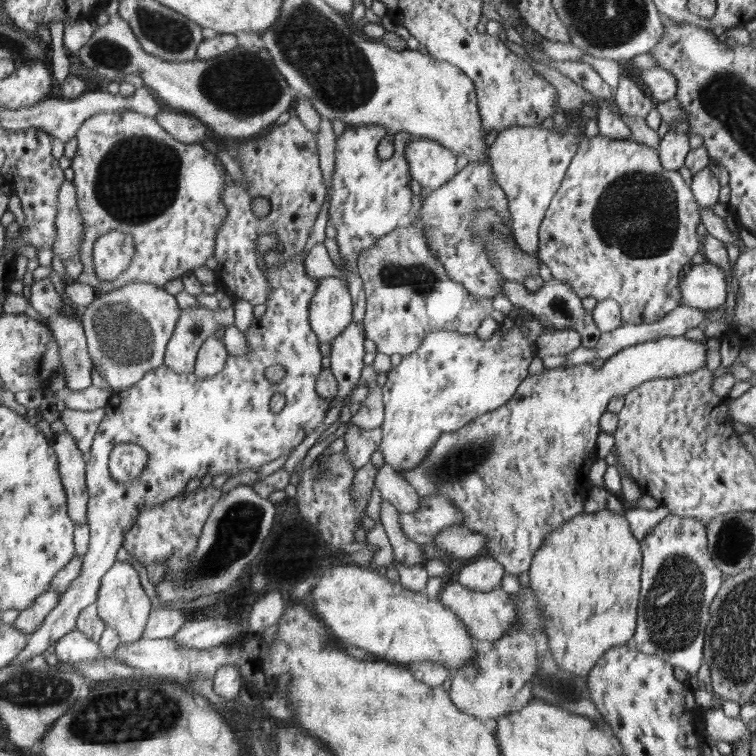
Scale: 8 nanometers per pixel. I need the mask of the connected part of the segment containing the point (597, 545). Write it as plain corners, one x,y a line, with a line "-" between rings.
611,510
582,512
545,539
529,569
529,588
546,610
545,632
549,636
549,651
558,667
574,675
588,675
610,648
632,642
637,628
641,573
640,543
634,538
624,514

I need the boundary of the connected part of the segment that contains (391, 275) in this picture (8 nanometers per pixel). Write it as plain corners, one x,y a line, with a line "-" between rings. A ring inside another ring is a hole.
405,225
377,240
357,258
357,272
364,282
365,338
376,344
377,352
401,354
418,350
432,330
445,329
472,334
480,322
490,316
492,299
478,298
449,276
433,255
425,232
416,225

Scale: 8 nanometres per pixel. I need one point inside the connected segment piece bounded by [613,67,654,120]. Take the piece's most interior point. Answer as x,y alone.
629,98

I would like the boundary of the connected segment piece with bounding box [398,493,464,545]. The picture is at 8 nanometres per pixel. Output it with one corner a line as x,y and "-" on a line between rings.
424,495
422,504
412,513
399,513
400,529
408,539
424,545
434,541
445,528
462,525
464,515
449,496

